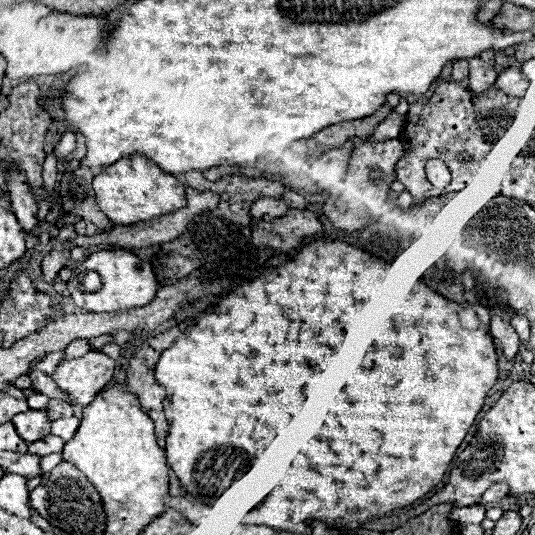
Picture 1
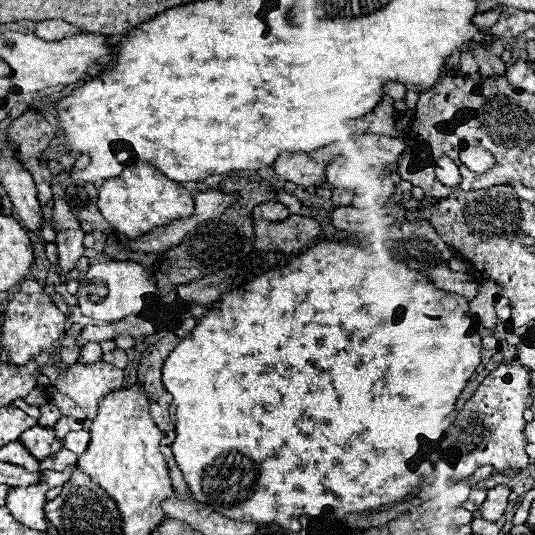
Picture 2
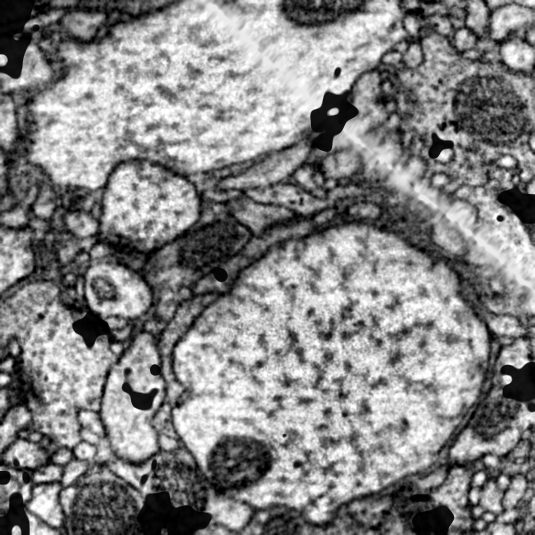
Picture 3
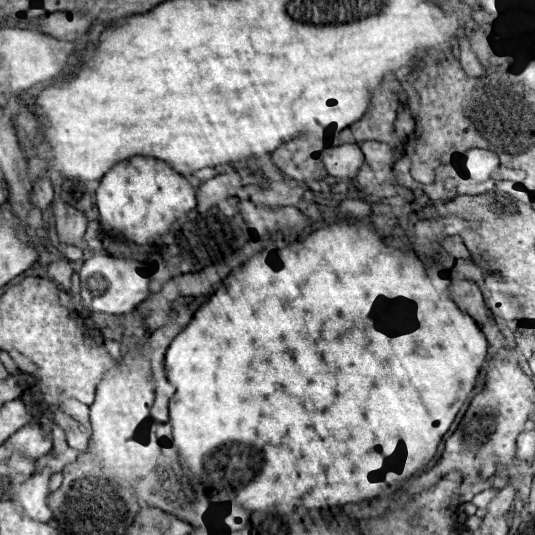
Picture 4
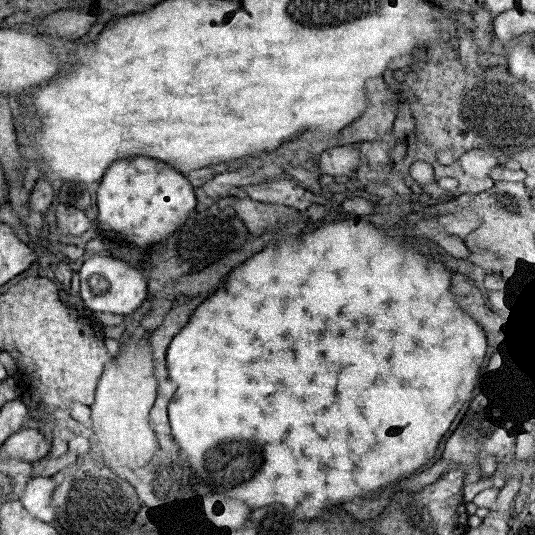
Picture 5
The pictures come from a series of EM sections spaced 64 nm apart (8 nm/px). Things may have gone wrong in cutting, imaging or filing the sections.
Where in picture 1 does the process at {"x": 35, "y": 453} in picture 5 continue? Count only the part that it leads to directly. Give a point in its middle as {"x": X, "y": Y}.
{"x": 34, "y": 426}

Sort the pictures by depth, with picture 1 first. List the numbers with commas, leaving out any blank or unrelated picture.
1, 2, 4, 5, 3

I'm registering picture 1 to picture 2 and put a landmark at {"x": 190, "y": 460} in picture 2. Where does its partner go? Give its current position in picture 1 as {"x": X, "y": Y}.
{"x": 182, "y": 450}

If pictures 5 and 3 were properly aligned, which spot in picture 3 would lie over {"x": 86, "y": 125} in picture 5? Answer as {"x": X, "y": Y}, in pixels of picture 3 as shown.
{"x": 91, "y": 129}

